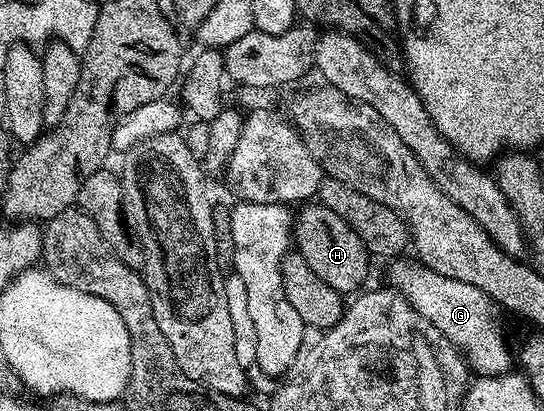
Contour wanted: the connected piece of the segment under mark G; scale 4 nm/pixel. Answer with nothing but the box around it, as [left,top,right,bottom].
[388,260,514,378]

